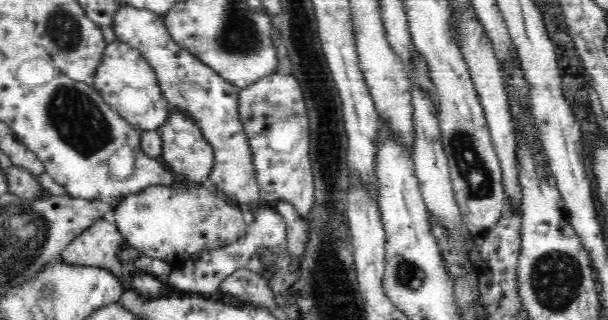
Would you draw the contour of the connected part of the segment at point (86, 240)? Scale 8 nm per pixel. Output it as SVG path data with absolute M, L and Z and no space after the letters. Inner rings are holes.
M102 219L101 221L95 222L88 230L85 230L82 234L74 238L60 255L66 263L108 269L117 277L119 275L130 277L142 272L163 279L172 272L172 268L168 263L150 258L141 251L137 251L136 254L134 254L134 258L125 258L126 252L130 252L130 250L132 250L132 248L128 245L124 235L119 231L117 224L106 222L106 220Z

